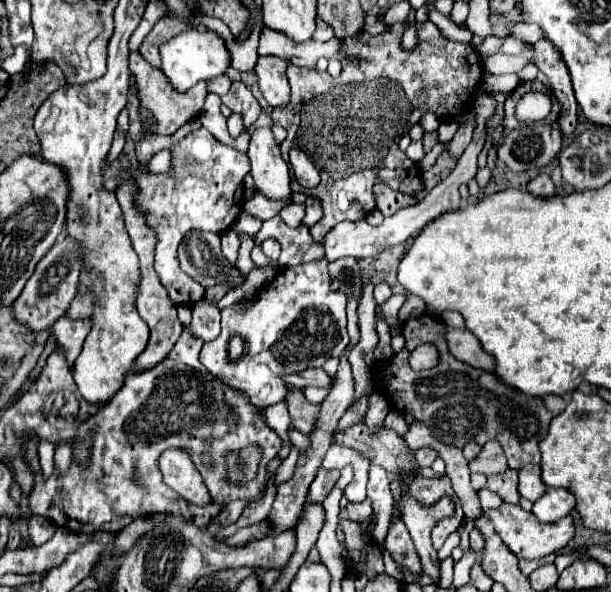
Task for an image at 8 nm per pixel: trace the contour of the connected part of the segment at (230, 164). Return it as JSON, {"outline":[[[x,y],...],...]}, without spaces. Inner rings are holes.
{"outline":[[[207,128],[189,132],[169,150],[169,172],[135,176],[135,186],[139,192],[135,204],[145,214],[149,228],[155,232],[155,272],[163,288],[169,292],[169,298],[175,306],[193,306],[201,300],[205,288],[191,276],[185,276],[185,272],[179,268],[177,248],[189,230],[209,230],[215,234],[223,234],[227,228],[231,230],[243,210],[243,178],[249,174],[249,164],[247,154],[239,154],[237,150],[217,142]]]}

